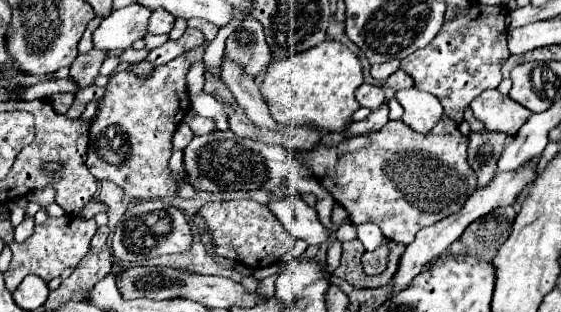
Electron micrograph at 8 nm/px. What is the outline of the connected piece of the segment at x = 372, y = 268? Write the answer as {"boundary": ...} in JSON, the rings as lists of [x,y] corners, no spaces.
{"boundary":[[[385,245],[377,247],[375,251],[365,251],[365,255],[361,257],[363,271],[367,275],[379,275],[379,273],[383,273],[385,267],[387,267],[387,255],[389,255],[389,249]]]}

